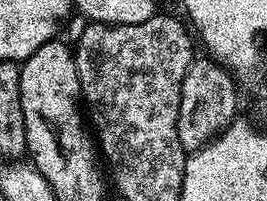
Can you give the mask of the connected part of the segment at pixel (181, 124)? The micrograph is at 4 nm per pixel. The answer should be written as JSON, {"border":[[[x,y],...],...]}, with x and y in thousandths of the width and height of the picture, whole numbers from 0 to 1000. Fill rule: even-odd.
{"border":[[[730,284],[678,408],[663,617],[678,736],[704,766],[798,697],[820,657],[876,607],[891,567],[884,547],[899,458],[888,403],[861,373],[858,343],[843,343],[790,284],[760,284]]]}

